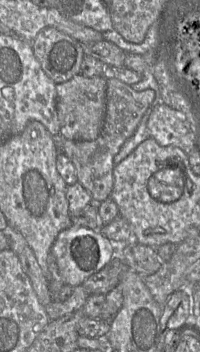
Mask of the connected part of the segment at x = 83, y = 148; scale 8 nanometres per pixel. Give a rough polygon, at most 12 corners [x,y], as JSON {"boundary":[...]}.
{"boundary":[[105,77],[93,141],[59,139],[95,203],[110,197],[114,157],[155,99]]}

